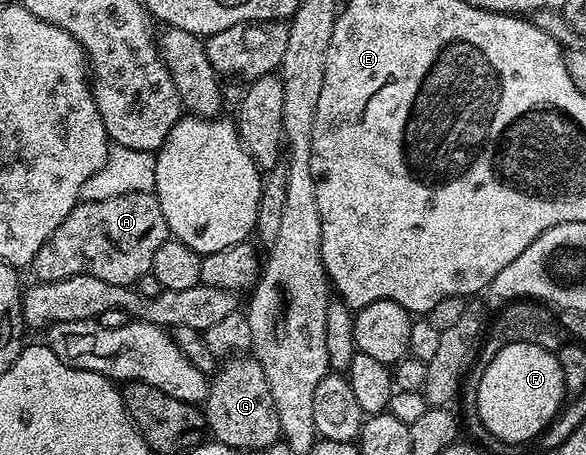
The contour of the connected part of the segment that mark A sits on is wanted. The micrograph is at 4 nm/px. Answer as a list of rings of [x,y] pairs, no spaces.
[[[150,191],[133,193],[117,193],[115,197],[104,197],[100,201],[82,201],[74,206],[74,210],[56,227],[56,231],[36,251],[32,272],[38,281],[59,281],[72,275],[96,275],[96,279],[104,279],[104,283],[133,286],[140,275],[150,272],[152,255],[160,251],[160,247],[171,236],[168,223],[164,219],[164,211],[160,211],[158,198]]]

